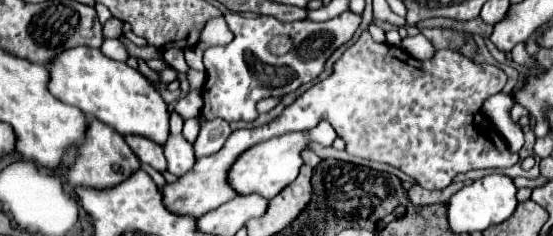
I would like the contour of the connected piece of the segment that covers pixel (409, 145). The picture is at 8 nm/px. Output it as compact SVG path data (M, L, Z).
M363 31L361 37L337 59L333 65L333 73L307 89L303 95L299 95L291 105L283 109L279 117L273 121L255 127L255 129L235 129L227 143L221 147L221 151L197 159L197 165L181 177L177 183L169 183L161 187L163 199L169 205L173 213L189 213L193 217L201 217L211 209L217 209L219 205L227 203L233 199L237 193L233 193L233 187L229 185L229 165L237 161L245 149L263 143L267 139L279 137L289 131L301 131L301 129L311 129L319 121L329 121L335 129L337 135L347 143L347 153L355 157L365 157L371 161L381 161L389 163L403 173L411 175L421 187L425 189L443 189L447 187L457 173L465 173L469 169L505 169L515 165L517 155L509 151L505 139L491 127L487 117L481 117L481 105L487 97L499 93L507 81L507 75L493 65L487 63L475 63L467 59L465 55L457 51L437 51L433 59L429 61L417 61L411 55L407 55L405 49L401 47L391 47L387 43L375 43L369 35L369 31Z

